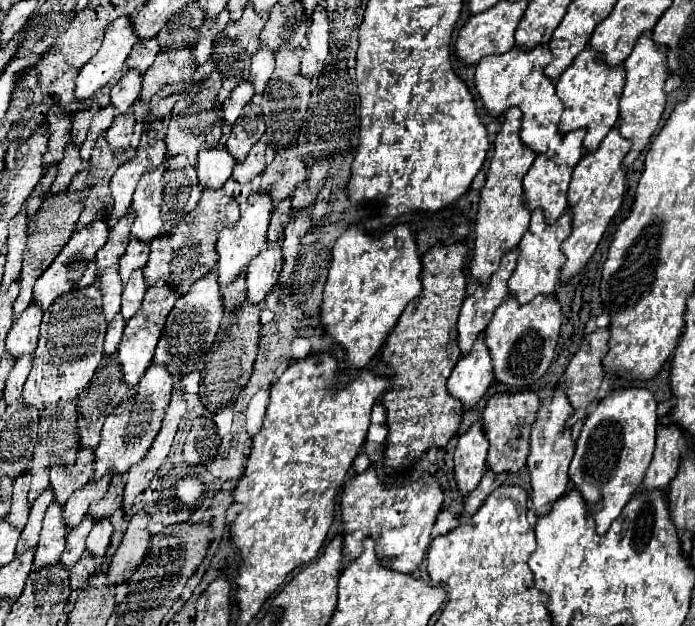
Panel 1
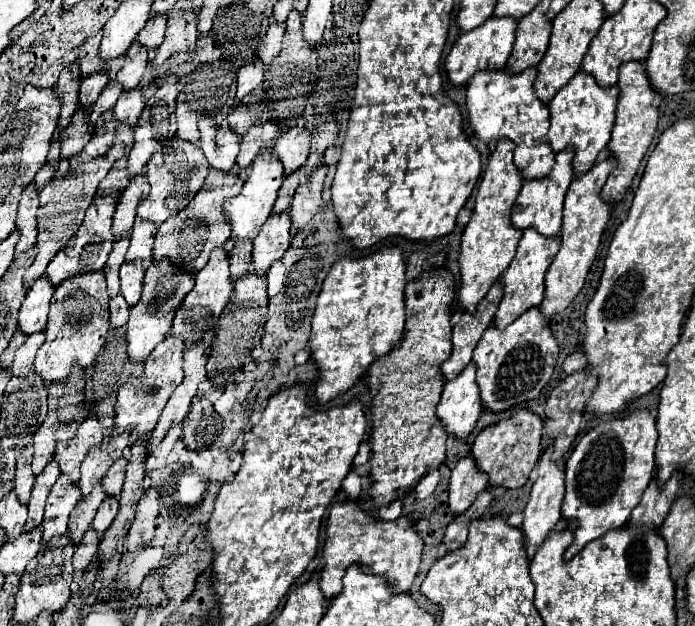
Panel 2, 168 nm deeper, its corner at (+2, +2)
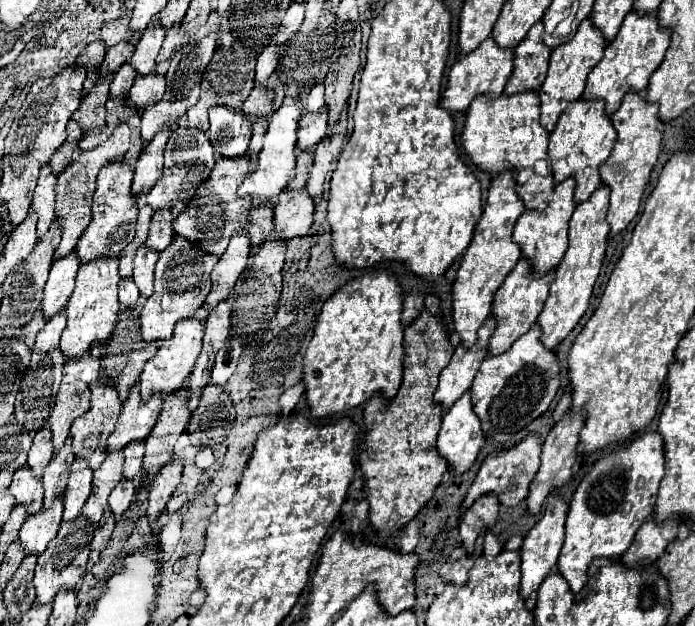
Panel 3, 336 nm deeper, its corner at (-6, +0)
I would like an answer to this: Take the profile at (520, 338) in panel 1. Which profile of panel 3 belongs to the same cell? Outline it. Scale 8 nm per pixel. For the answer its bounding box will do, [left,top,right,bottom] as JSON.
[473,324,559,448]

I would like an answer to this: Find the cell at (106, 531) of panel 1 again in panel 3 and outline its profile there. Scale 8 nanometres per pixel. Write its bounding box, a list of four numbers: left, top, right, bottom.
[109,478,135,516]

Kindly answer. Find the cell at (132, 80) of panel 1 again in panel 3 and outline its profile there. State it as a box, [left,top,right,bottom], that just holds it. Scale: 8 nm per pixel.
[131,16,165,76]

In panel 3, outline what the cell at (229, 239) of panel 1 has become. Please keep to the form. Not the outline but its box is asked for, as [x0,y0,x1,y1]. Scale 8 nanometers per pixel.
[239,98,303,204]

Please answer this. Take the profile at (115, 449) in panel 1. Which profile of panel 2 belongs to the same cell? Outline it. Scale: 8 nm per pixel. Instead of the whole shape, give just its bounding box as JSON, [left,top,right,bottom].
[113,338,183,440]

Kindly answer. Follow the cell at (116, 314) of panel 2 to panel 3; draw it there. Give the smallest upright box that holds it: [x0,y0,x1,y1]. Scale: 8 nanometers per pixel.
[119,278,139,306]

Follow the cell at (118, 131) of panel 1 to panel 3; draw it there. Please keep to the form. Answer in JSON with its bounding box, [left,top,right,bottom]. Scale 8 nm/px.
[129,74,165,108]

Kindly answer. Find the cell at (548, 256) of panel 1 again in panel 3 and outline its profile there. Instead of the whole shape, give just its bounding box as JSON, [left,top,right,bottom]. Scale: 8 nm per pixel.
[489,258,555,354]

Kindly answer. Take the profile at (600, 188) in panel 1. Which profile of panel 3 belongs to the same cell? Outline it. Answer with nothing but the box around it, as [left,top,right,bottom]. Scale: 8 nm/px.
[537,186,609,350]

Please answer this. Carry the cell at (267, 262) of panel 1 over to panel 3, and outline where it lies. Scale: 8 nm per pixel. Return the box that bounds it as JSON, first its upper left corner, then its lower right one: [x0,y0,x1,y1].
[275,188,315,238]

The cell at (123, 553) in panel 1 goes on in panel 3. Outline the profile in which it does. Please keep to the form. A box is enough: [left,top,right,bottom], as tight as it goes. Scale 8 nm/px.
[147,464,183,522]

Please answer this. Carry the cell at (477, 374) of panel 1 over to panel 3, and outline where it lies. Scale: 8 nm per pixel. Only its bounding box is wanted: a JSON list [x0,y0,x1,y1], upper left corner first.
[435,392,481,476]

